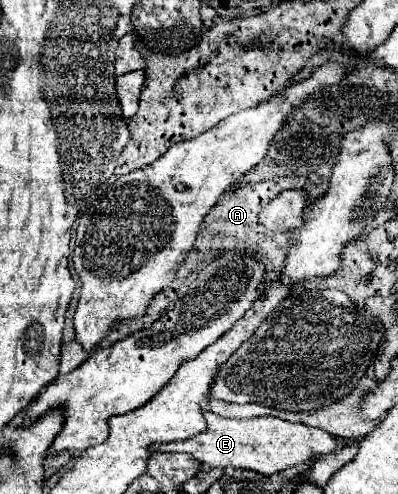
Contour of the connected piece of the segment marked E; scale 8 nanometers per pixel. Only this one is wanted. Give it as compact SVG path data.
M210 410L202 412L206 418L206 430L200 432L194 438L182 440L182 442L172 442L172 444L160 444L152 446L152 450L158 452L188 452L192 454L198 462L220 466L234 466L234 468L246 468L254 470L264 476L272 476L274 472L282 472L284 468L290 466L302 466L306 464L314 454L330 454L332 450L344 448L342 438L334 438L328 432L322 432L320 428L310 428L304 424L292 424L274 416L262 416L262 418L246 418L246 420L236 420L236 418L224 418L218 416Z

